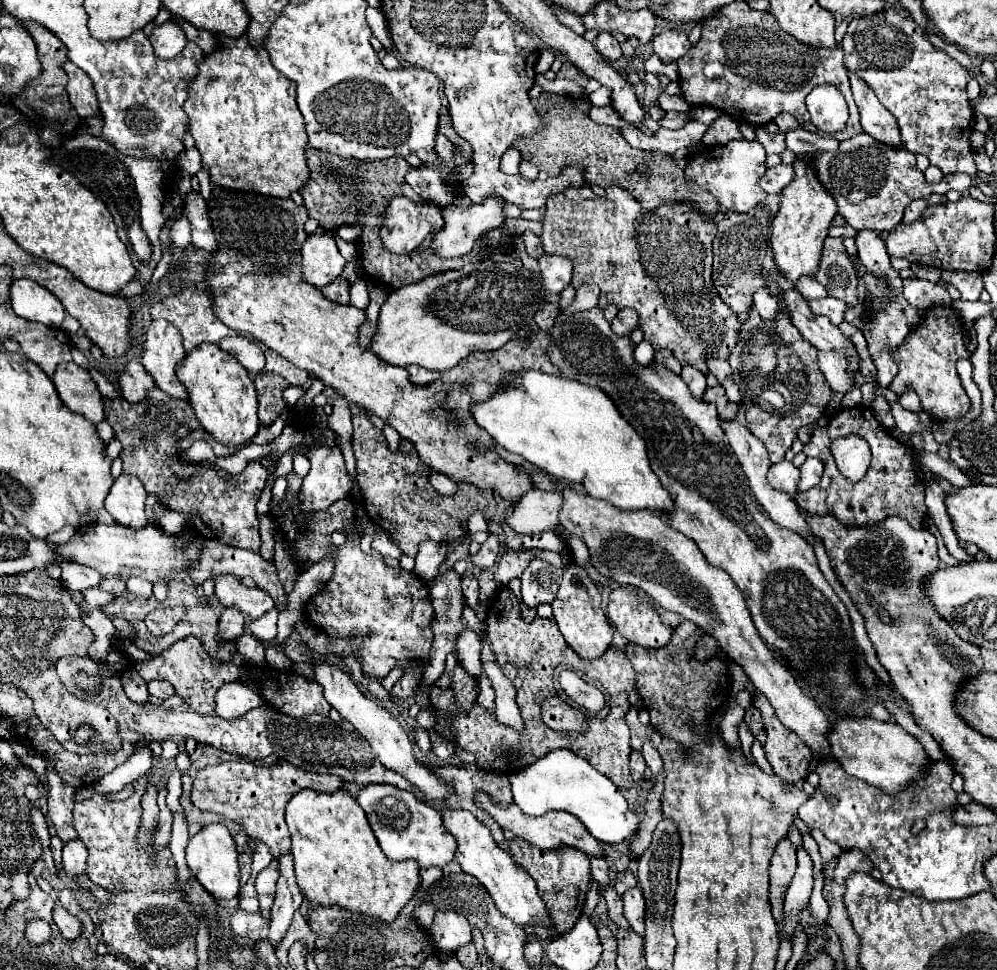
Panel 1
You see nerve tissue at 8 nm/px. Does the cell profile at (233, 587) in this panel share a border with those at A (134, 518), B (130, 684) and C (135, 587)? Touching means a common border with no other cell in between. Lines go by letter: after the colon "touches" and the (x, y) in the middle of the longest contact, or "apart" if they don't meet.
A: apart
B: apart
C: apart

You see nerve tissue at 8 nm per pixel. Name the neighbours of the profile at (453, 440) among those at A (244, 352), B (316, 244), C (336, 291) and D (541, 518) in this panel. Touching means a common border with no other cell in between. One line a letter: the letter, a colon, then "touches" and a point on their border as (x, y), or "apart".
A: touches (249, 337)
B: touches (300, 267)
C: touches (332, 300)
D: touches (522, 496)

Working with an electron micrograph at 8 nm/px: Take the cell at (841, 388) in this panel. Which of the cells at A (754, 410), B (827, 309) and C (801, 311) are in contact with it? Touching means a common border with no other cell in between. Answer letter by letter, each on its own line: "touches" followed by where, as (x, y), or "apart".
A: touches (823, 374)
B: apart
C: touches (844, 357)

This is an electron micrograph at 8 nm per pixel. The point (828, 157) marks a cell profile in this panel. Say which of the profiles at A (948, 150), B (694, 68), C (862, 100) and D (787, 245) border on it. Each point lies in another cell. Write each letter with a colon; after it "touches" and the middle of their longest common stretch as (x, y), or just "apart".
A: touches (960, 172)
B: touches (850, 137)
C: touches (880, 140)
D: touches (821, 184)

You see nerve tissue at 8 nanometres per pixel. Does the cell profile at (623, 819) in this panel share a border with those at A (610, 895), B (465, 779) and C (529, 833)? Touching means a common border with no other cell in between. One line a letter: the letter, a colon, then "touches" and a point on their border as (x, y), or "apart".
A: apart
B: touches (510, 788)
C: touches (565, 812)

